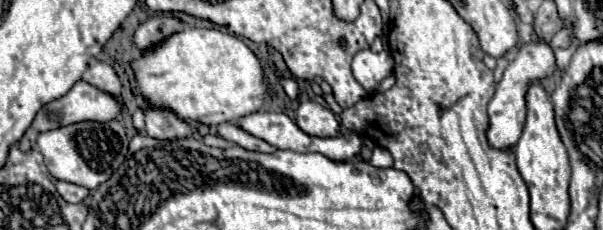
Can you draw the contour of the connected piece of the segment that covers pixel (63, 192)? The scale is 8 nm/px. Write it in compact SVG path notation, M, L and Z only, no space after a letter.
M56 181L56 189L60 193L62 199L66 199L68 203L82 203L88 195L88 189L82 185L74 185L68 181Z

